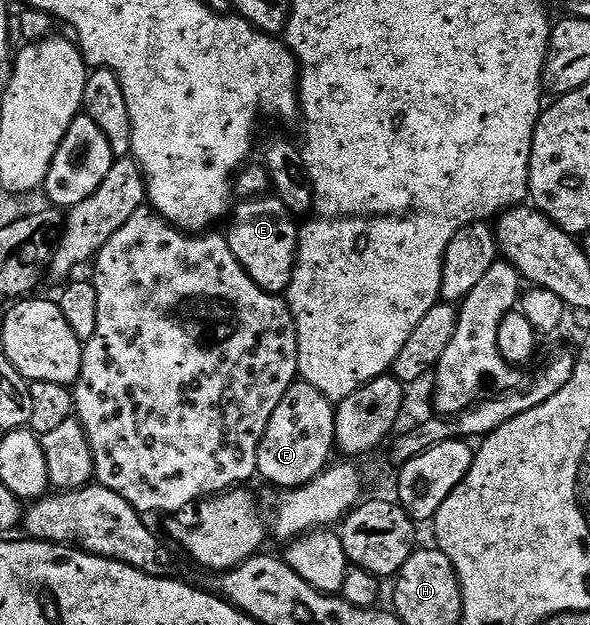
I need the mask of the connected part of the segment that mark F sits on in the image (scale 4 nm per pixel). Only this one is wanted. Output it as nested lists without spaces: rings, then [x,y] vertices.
[[[297,381],[282,401],[278,401],[278,409],[274,409],[270,425],[266,425],[266,433],[258,445],[256,475],[279,489],[301,487],[324,472],[333,458],[335,447],[336,407],[326,396],[318,393],[314,385]]]

